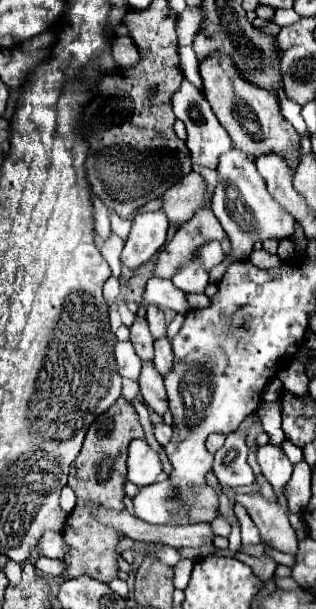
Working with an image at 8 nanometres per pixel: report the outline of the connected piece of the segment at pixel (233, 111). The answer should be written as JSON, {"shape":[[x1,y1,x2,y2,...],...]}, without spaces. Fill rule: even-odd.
{"shape":[[214,54,206,58,206,62,200,64,200,74,202,74,206,98,216,118,232,138,234,148,246,152,250,158,258,158,262,154,278,154,288,162,290,172,294,174,300,158,300,134,280,114,278,98,258,86,250,86,250,82,246,82,238,74,238,70,230,66,230,60,222,54]]}

